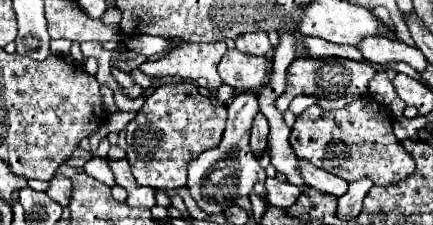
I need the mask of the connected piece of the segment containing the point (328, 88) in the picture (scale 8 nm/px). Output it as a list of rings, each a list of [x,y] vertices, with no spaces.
[[[298,57],[292,61],[292,65],[288,67],[288,73],[286,73],[286,91],[276,97],[274,105],[280,113],[284,113],[290,105],[290,101],[298,95],[312,95],[312,97],[326,97],[326,99],[344,99],[344,97],[362,97],[368,93],[368,83],[370,79],[376,75],[376,69],[368,63],[368,61],[350,61],[350,59],[338,59],[338,57],[328,57],[328,59],[316,59],[312,61],[310,57]]]

